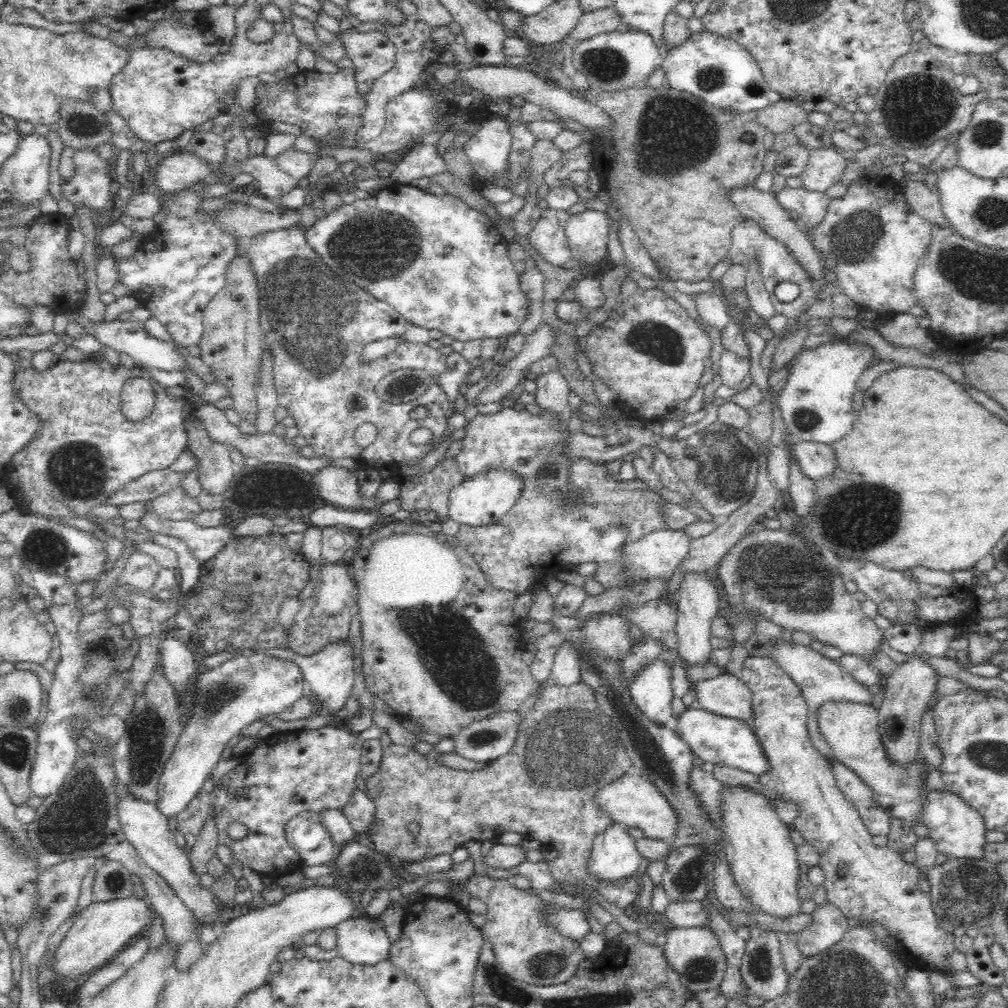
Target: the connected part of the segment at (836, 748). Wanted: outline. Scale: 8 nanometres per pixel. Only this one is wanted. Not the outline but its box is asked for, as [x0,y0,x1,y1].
[818,702,934,826]

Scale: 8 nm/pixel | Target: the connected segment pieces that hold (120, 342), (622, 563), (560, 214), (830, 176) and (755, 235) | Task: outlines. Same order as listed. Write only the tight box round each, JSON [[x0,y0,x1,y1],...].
[[87,318,186,370],[613,530,691,588],[526,207,570,267],[799,148,846,193],[724,219,817,318]]

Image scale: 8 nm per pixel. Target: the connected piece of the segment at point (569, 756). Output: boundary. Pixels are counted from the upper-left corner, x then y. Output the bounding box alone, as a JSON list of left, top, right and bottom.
[361,681,639,912]

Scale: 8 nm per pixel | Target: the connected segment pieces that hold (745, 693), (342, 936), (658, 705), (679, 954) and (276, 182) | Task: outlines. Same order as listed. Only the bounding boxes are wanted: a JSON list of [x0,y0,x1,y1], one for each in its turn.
[[695,672,753,722],[333,917,392,965],[630,659,675,727],[661,926,726,996],[244,154,296,201]]

